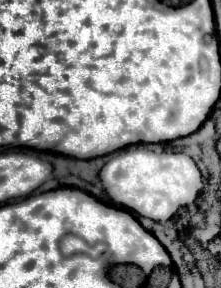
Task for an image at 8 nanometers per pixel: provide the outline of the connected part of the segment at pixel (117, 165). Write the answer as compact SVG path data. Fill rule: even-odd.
M139 143L127 146L111 154L109 162L101 170L101 182L107 196L117 204L139 216L167 222L181 208L197 202L203 192L203 174L193 156L174 152L165 144Z

